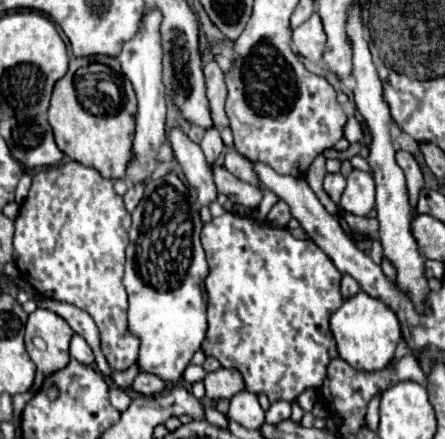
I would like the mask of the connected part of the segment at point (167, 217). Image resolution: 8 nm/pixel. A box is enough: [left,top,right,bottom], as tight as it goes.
[123,174,209,382]

